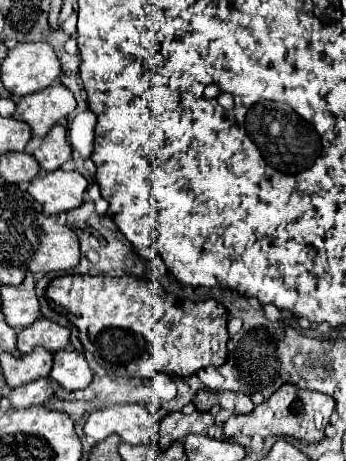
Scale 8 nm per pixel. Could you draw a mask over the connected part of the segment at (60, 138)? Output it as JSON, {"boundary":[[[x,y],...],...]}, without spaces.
{"boundary":[[[55,125],[41,141],[39,149],[35,149],[33,157],[45,171],[59,169],[67,159],[71,159],[71,145],[67,141],[67,129],[63,125]]]}

